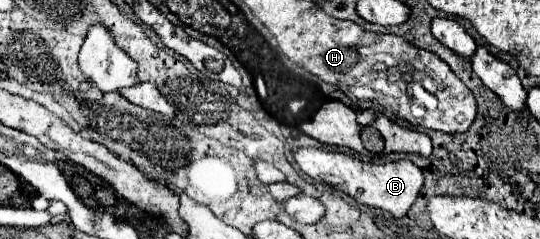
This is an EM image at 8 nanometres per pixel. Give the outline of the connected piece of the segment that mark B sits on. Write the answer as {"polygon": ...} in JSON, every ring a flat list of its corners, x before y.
{"polygon":[[305,147,305,149,295,151,295,161,301,167,301,171,309,175,311,179,323,181,335,189,343,189,357,203,379,207,383,211,389,211,393,217,405,217,405,213,409,211,417,193,423,187,421,169,413,165,409,159,399,159,391,163,365,163,349,153]]}

